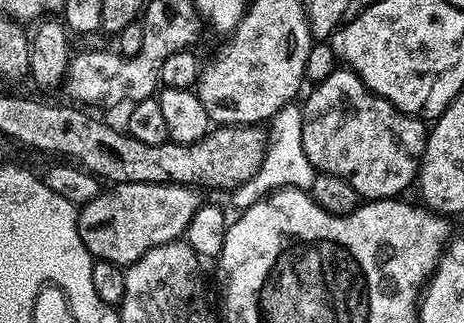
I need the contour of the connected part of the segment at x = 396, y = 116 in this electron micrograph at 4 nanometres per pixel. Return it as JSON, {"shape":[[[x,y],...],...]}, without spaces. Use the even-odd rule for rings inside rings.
{"shape":[[[335,69],[312,88],[314,89],[309,93],[308,100],[302,103],[300,138],[304,155],[310,165],[315,167],[317,172],[350,181],[350,185],[354,185],[356,192],[365,200],[395,199],[403,196],[403,191],[417,182],[420,159],[426,149],[429,132],[425,120],[402,113],[390,101],[374,94],[353,71],[347,69]]]}

